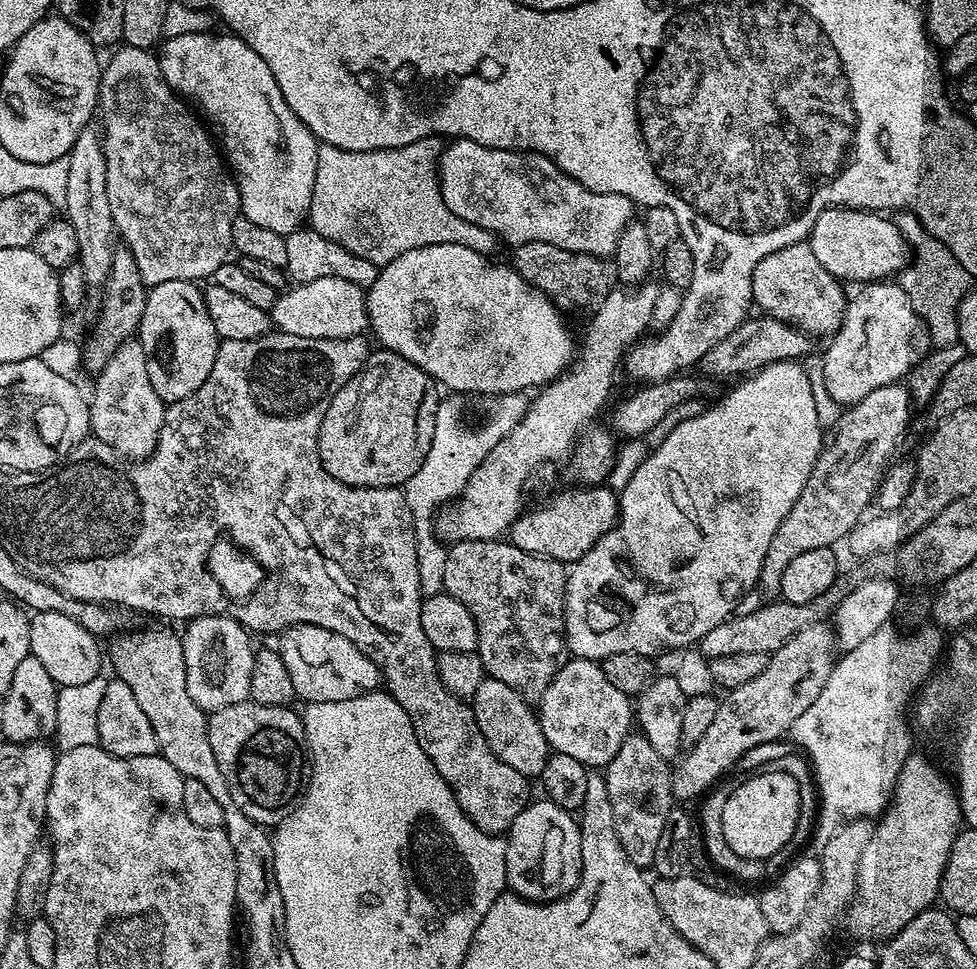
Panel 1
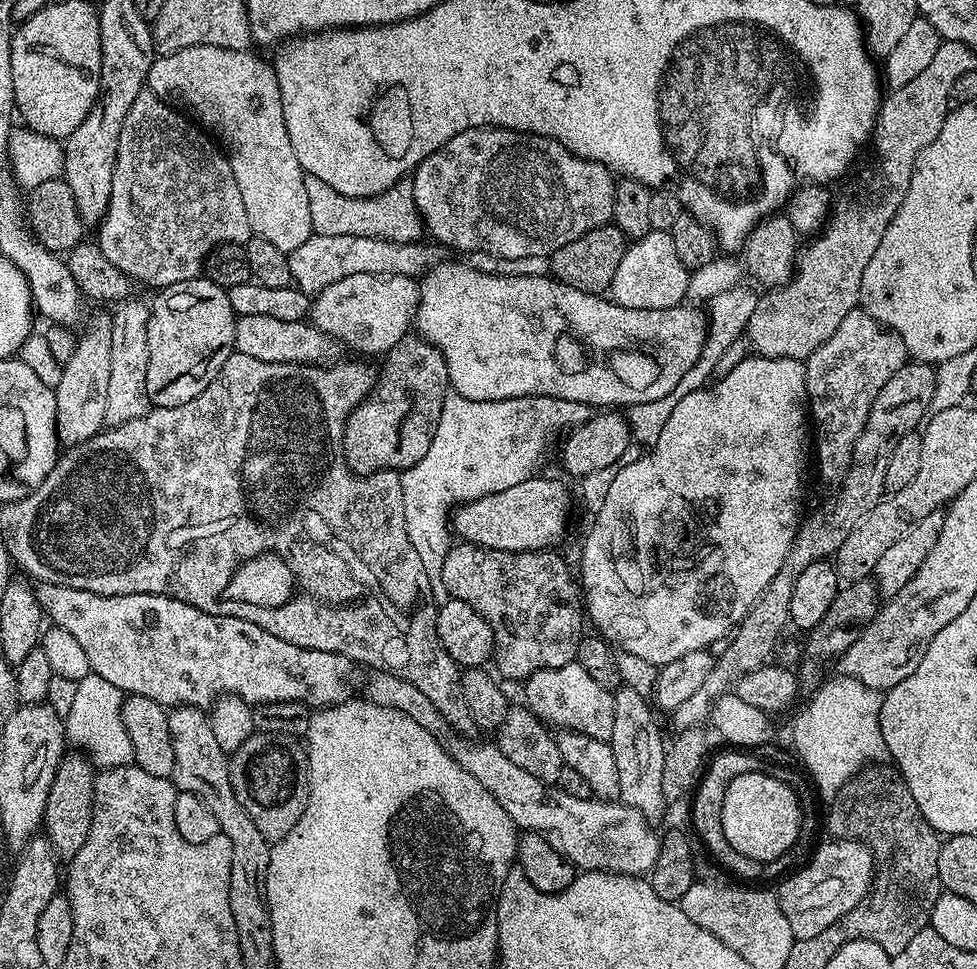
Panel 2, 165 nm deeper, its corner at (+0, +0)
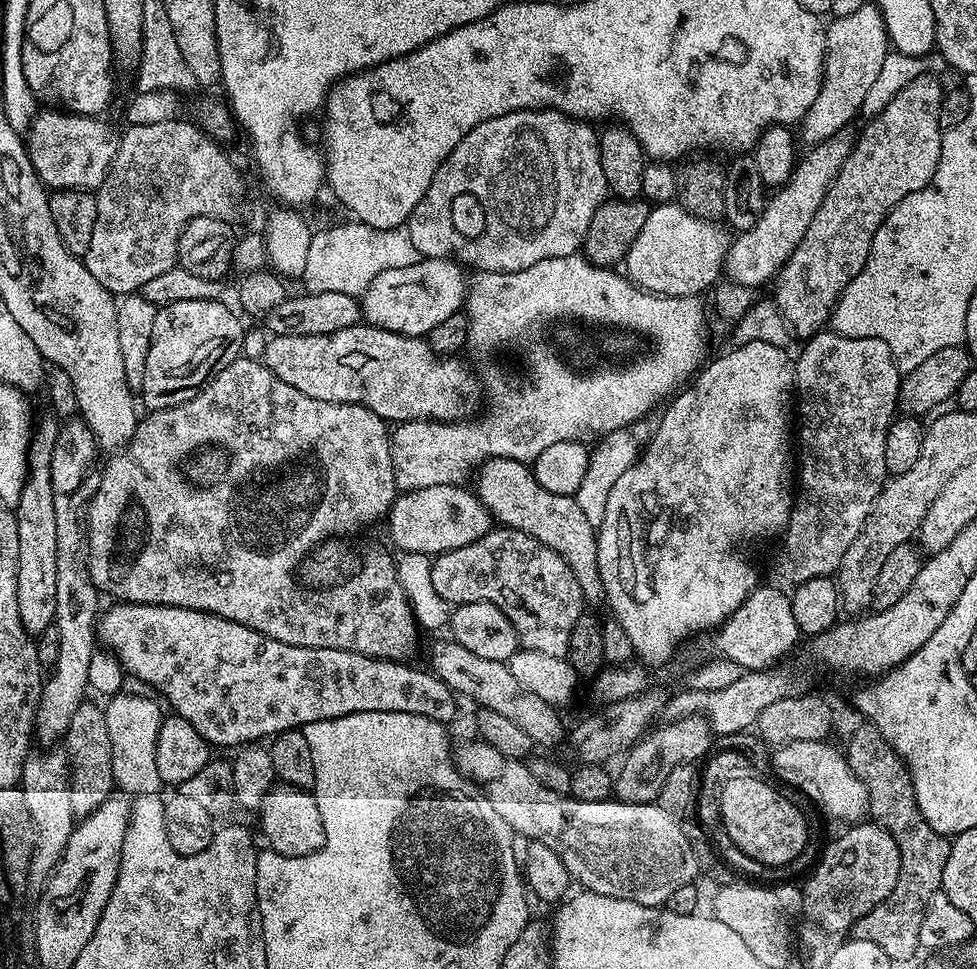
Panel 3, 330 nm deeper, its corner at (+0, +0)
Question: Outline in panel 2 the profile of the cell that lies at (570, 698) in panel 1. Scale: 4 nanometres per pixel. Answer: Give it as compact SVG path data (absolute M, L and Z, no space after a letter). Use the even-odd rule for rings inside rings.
M573 662L538 670L528 677L523 688L523 703L544 724L556 730L581 732L590 734L590 738L611 741L614 734L614 695L609 689L598 686L580 664Z

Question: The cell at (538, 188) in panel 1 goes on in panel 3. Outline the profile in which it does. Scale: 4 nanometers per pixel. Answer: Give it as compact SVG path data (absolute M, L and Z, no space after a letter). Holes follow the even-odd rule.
M551 110L507 112L498 118L478 122L470 134L461 136L458 146L438 166L422 202L414 206L407 222L414 250L430 260L454 260L461 265L477 264L481 272L517 272L546 258L575 256L581 251L584 235L594 210L609 195L606 174L602 174L600 137L591 123L575 120ZM473 196L484 211L484 229L475 240L456 221L456 200Z

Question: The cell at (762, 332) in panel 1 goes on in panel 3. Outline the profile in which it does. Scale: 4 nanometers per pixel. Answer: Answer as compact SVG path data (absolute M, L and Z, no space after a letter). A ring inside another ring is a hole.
M931 74L919 76L900 90L880 113L871 117L864 129L859 129L852 153L846 162L842 162L842 170L838 170L834 182L826 190L826 198L822 198L822 206L818 206L814 222L806 226L806 238L798 242L798 250L794 250L774 281L776 311L784 317L785 325L795 335L797 332L803 338L811 338L831 321L838 298L862 270L862 266L866 266L878 226L882 226L894 206L902 202L902 198L922 190L934 178L942 150L938 110L942 106L945 91L945 85L940 85Z

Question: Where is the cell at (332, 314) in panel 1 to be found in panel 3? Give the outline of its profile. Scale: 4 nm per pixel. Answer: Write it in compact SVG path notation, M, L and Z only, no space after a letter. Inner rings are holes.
M427 258L414 266L382 271L359 297L363 323L403 336L427 337L434 326L465 307L470 280L463 271L457 261Z

